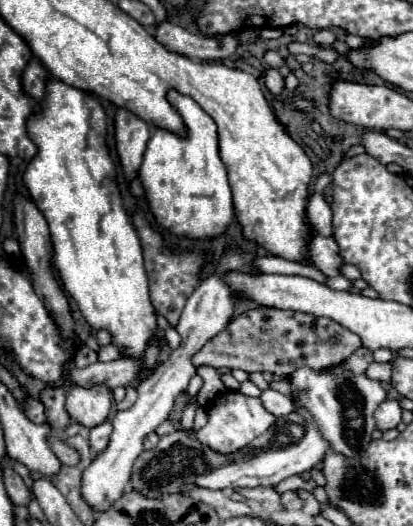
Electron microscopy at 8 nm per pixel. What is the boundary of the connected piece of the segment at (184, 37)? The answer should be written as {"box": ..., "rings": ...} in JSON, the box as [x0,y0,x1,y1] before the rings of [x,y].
{"box":[155,21,239,61],"rings":[[[171,21],[157,25],[155,37],[169,51],[187,55],[189,59],[195,61],[219,61],[229,57],[239,47],[235,33],[225,37],[203,37],[203,35],[193,35]]]}

